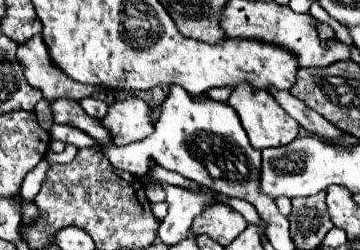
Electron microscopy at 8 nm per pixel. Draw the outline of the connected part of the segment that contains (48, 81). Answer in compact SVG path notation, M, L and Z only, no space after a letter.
M35 35L27 43L19 45L17 59L25 67L25 77L29 85L43 91L47 101L63 97L81 101L85 97L93 97L95 93L107 93L107 87L77 83L69 79L61 69L53 67L53 61L49 61L49 49L45 47L41 35Z

